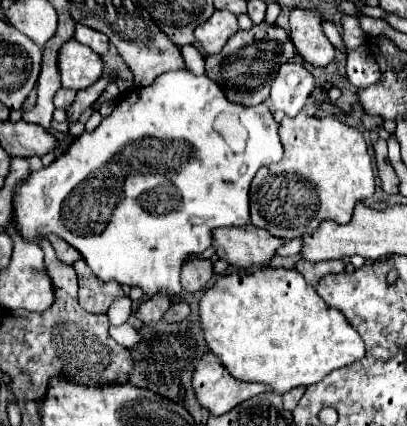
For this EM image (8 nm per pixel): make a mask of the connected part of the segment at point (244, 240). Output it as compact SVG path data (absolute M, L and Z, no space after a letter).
M251 224L243 228L219 228L213 232L213 248L217 256L235 268L269 266L281 246L283 240Z

